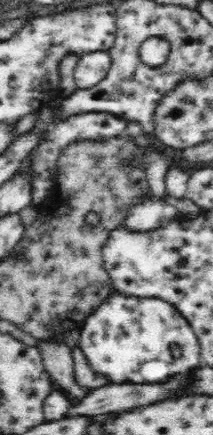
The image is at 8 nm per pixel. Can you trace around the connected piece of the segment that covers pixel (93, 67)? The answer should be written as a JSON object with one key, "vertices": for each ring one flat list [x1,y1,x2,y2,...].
{"vertices":[[98,50,79,56,79,62,74,69,76,88,80,90,96,86,107,74,112,64,109,51]]}

